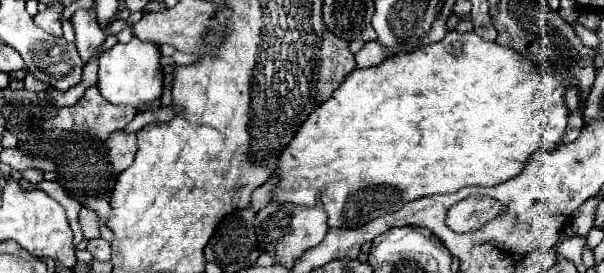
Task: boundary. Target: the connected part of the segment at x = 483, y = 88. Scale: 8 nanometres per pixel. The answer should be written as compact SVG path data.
M447 31L447 35L437 43L421 45L415 51L409 51L409 53L403 53L401 57L395 57L395 61L383 61L375 67L355 69L353 73L349 73L345 77L345 81L337 87L333 97L329 101L321 103L311 113L311 117L305 121L305 125L301 125L301 129L297 131L297 137L293 137L289 147L285 147L285 151L281 153L279 167L275 171L281 181L279 181L277 191L271 197L277 201L289 201L295 205L313 205L319 195L319 199L323 201L323 207L329 215L329 227L355 227L355 225L365 225L385 213L393 213L397 209L401 209L401 203L407 203L407 201L413 201L413 199L419 199L425 195L451 193L451 191L459 191L461 187L467 187L467 185L493 187L497 183L503 183L503 181L517 177L525 169L525 165L533 153L537 153L541 149L553 151L559 145L559 141L565 137L567 119L569 119L565 91L567 91L567 87L563 85L563 79L559 79L555 75L539 73L515 49L499 45L495 41L485 41L475 31L471 31L471 33Z

